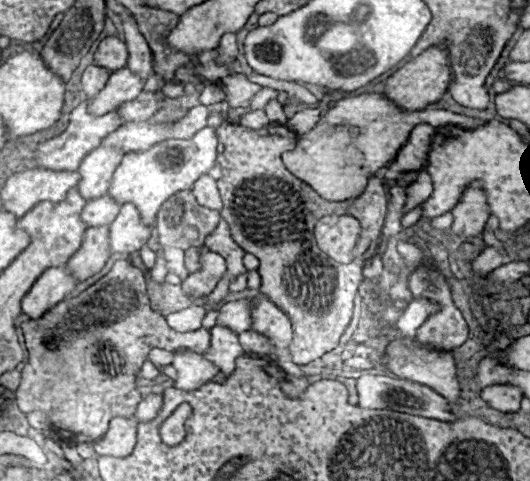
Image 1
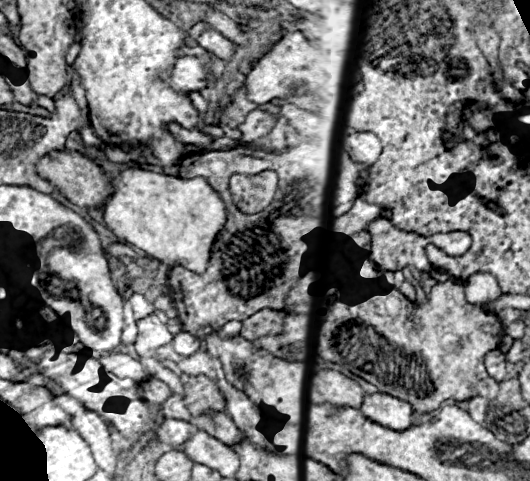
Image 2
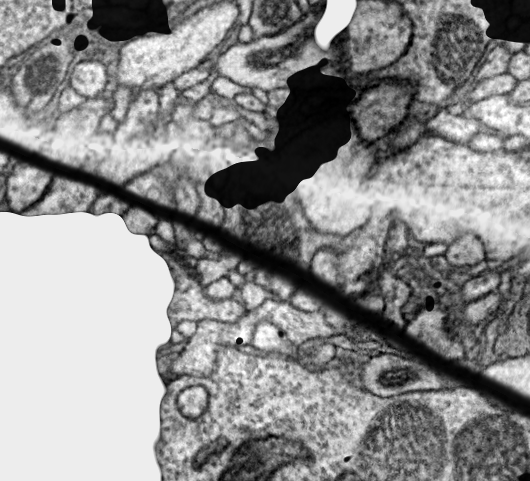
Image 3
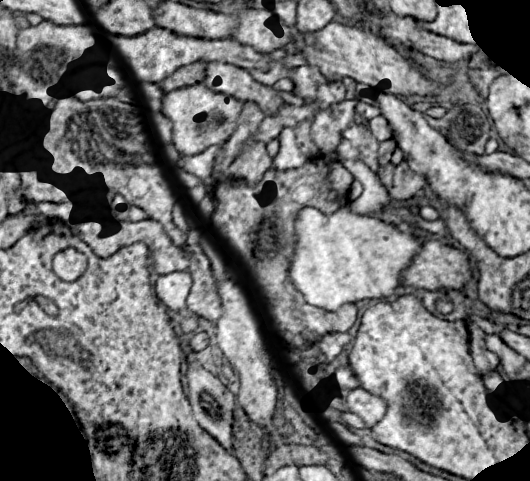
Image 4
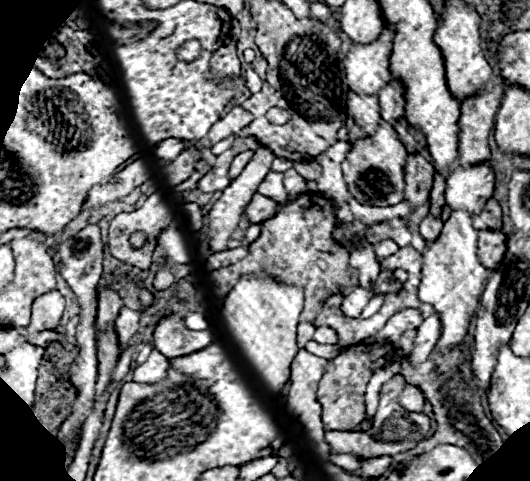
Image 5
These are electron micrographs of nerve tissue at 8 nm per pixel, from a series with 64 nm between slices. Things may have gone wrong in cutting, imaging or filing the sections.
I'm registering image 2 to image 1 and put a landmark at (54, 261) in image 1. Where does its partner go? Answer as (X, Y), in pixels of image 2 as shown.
(352, 415)

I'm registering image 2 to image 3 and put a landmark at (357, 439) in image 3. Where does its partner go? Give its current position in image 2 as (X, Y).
(411, 77)

